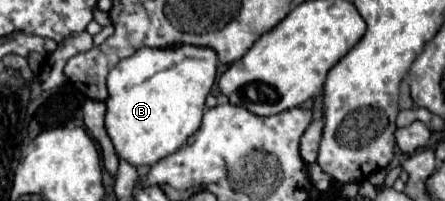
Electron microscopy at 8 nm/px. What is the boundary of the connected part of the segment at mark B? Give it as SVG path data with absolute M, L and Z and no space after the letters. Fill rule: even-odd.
M181 45L175 49L149 49L143 47L131 57L121 59L107 77L109 97L105 99L105 127L113 141L119 159L133 167L155 165L161 157L175 153L187 139L201 127L201 117L205 113L205 97L209 95L217 75L217 53L207 47Z

